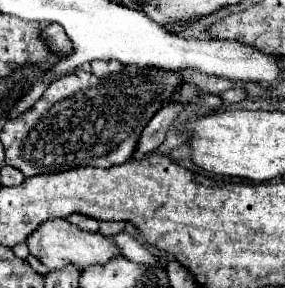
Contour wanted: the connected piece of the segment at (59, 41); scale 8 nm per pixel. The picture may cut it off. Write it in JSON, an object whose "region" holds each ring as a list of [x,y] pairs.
{"region":[[[50,23],[44,31],[42,31],[42,37],[46,39],[46,45],[52,49],[52,51],[56,51],[56,53],[70,53],[72,51],[72,43],[70,43],[70,39],[66,37],[66,33],[64,33],[64,29],[60,27],[60,25],[54,25],[54,23]]]}

